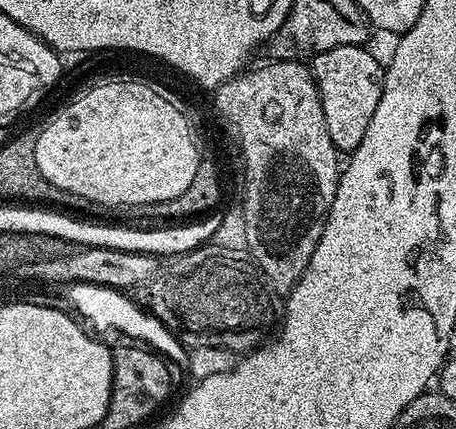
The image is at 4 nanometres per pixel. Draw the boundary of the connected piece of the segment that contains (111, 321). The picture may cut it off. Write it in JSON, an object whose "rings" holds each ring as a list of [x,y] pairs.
{"rings":[[[70,283],[65,286],[66,297],[72,308],[91,328],[96,327],[100,333],[112,328],[123,331],[130,337],[147,343],[151,350],[155,350],[177,368],[189,366],[189,350],[179,342],[178,338],[159,319],[135,305],[133,298],[125,292],[111,287],[98,286],[88,283]]]}

